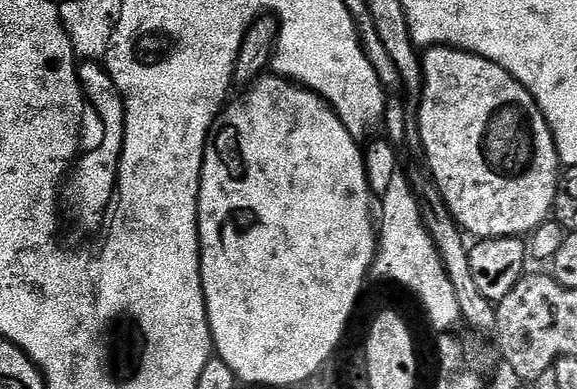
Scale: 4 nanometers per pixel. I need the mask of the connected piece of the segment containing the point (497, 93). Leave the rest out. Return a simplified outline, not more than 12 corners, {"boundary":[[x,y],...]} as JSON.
{"boundary":[[421,56],[421,142],[464,233],[526,237],[561,165],[524,84]]}

